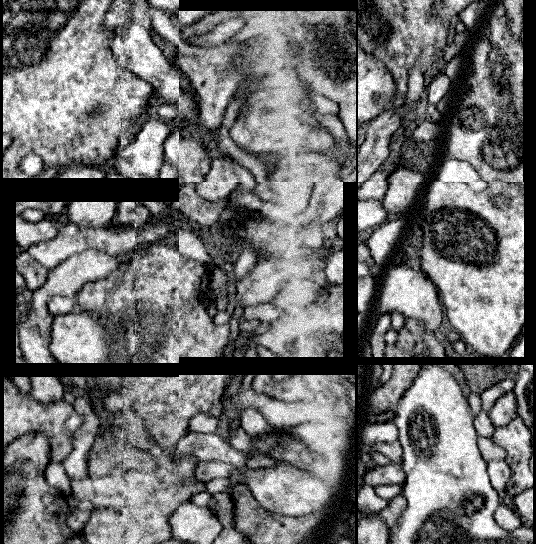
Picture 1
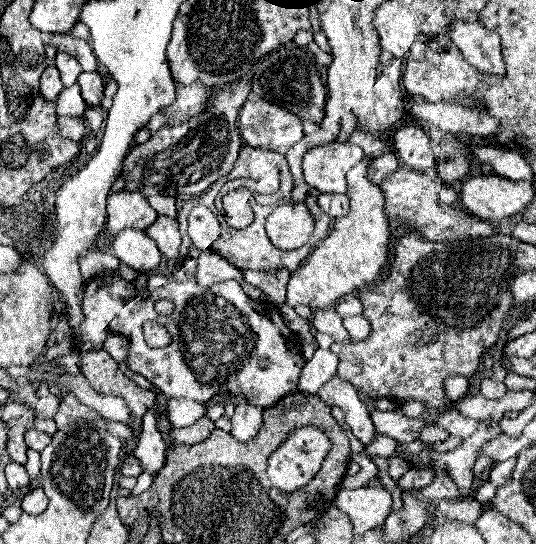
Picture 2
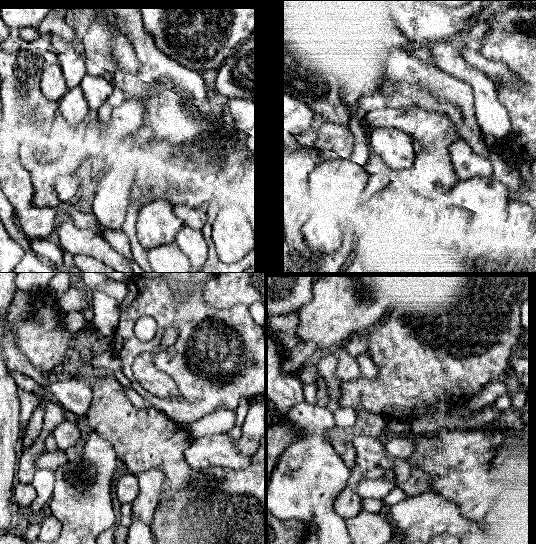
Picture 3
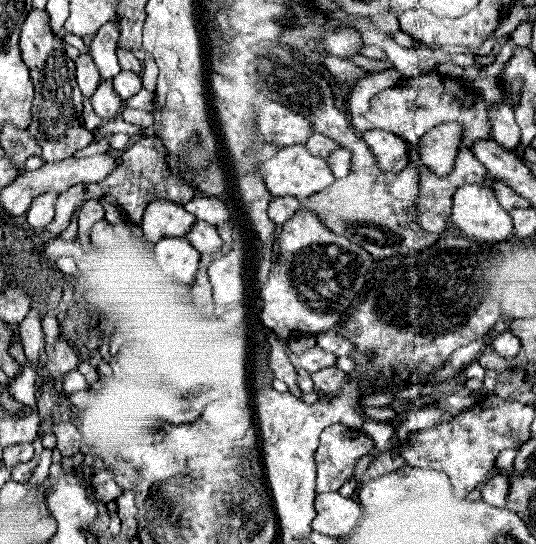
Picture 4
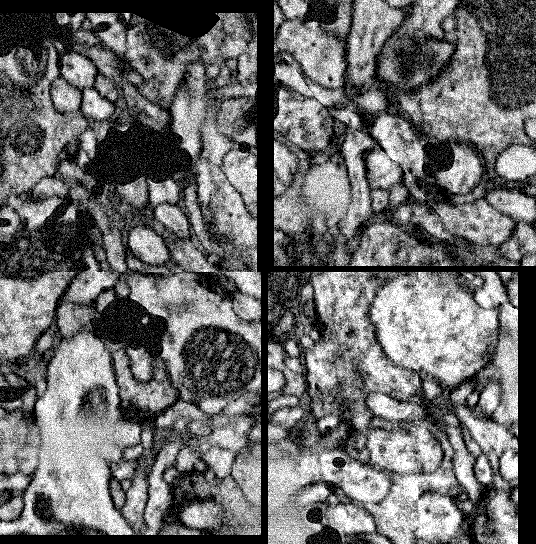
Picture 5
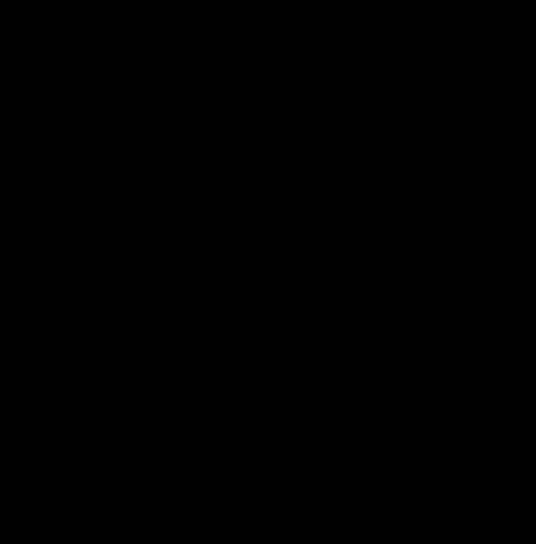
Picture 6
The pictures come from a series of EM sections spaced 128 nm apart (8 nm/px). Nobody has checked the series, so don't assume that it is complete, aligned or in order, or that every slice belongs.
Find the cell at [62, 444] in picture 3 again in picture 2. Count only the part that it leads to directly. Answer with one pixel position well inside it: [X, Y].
[47, 406]

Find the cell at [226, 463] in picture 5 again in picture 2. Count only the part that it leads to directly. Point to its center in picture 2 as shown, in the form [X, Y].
[248, 419]

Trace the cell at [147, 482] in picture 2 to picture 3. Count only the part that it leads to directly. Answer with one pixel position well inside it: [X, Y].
[139, 540]

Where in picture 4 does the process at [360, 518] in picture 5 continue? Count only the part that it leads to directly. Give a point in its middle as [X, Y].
[337, 516]

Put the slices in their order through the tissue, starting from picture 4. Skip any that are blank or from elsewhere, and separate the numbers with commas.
4, 3, 2, 1, 5

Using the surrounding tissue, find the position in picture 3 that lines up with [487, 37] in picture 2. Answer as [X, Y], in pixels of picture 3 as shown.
[464, 41]

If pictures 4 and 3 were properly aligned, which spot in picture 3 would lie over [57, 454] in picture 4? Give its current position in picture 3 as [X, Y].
[67, 458]

